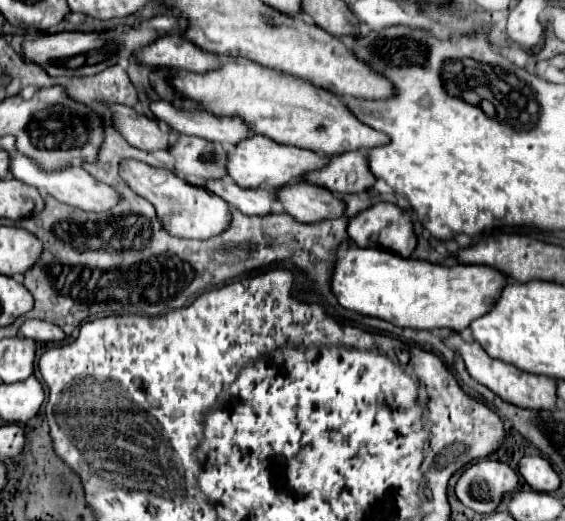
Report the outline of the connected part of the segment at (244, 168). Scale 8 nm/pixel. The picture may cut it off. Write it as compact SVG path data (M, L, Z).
M249 136L237 142L229 152L227 152L227 178L241 184L243 188L257 188L257 186L269 186L269 188L279 188L283 184L301 180L301 176L313 168L319 168L327 162L327 156L319 156L311 150L295 148L295 146L283 146L277 144L265 136Z

